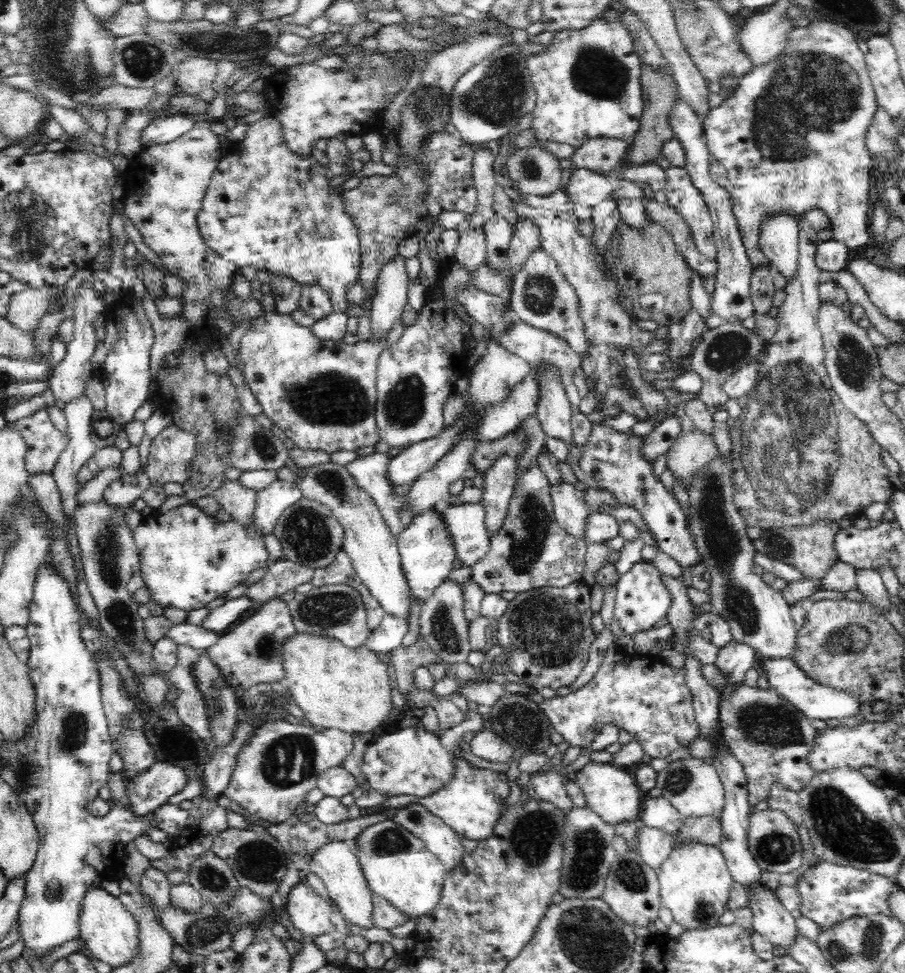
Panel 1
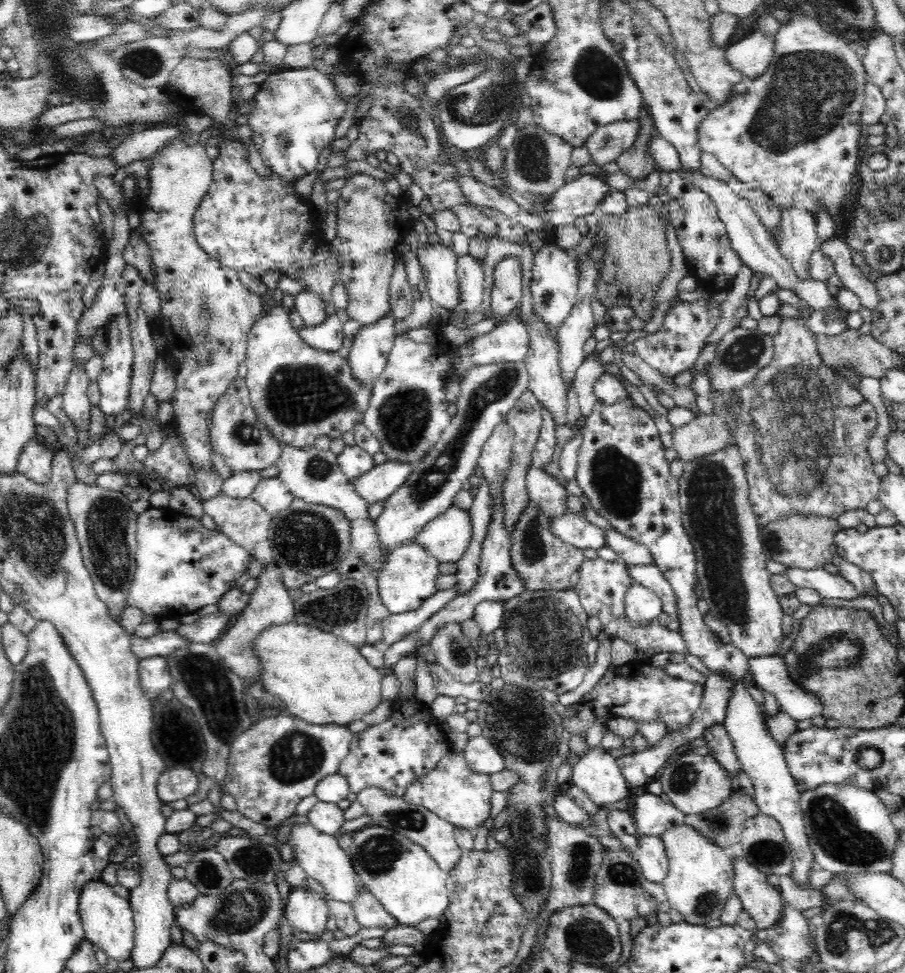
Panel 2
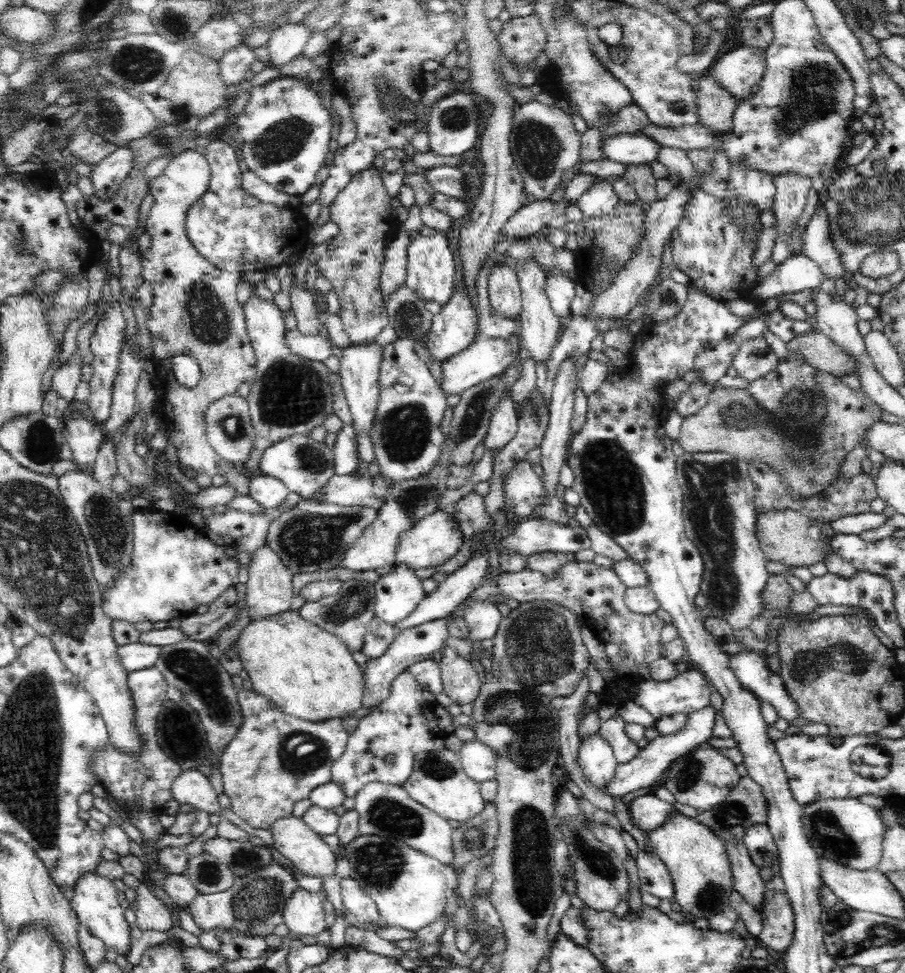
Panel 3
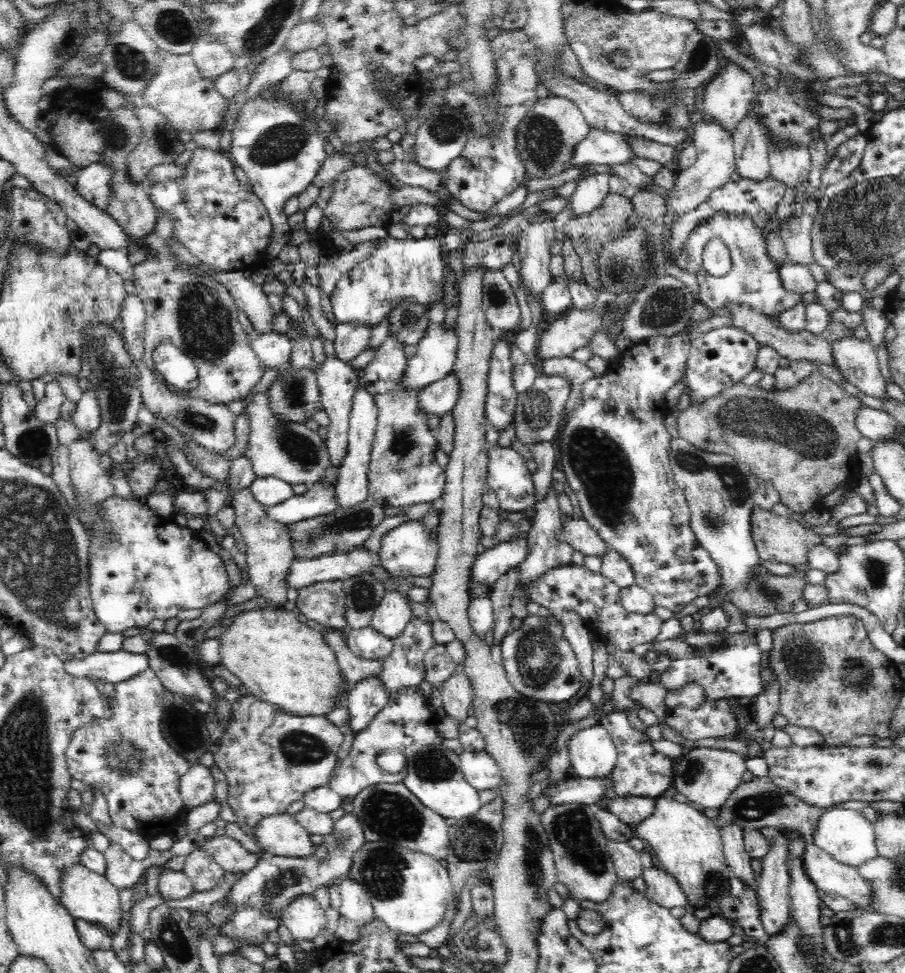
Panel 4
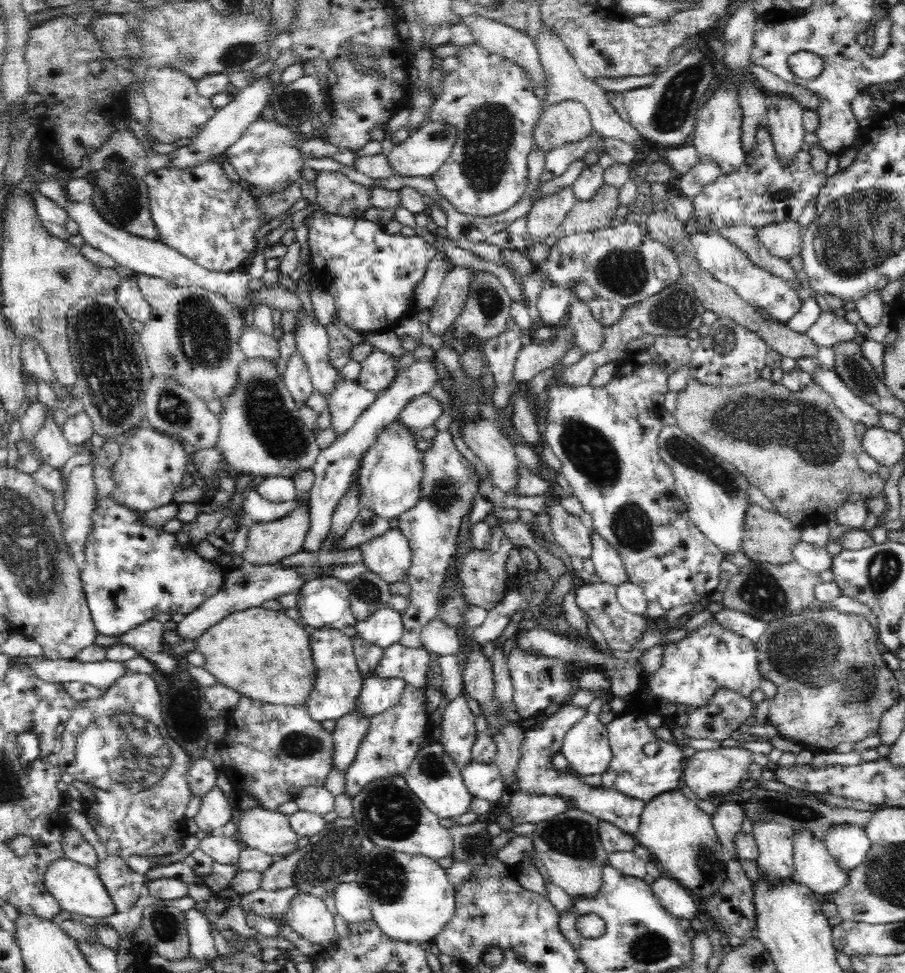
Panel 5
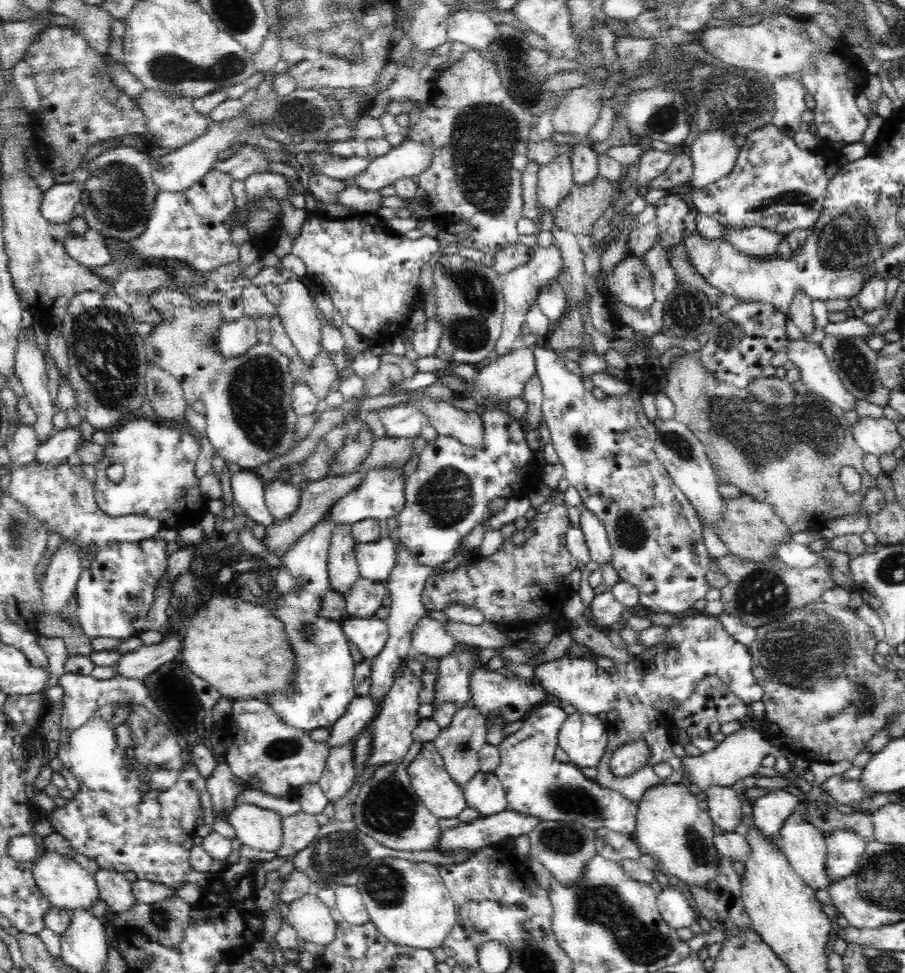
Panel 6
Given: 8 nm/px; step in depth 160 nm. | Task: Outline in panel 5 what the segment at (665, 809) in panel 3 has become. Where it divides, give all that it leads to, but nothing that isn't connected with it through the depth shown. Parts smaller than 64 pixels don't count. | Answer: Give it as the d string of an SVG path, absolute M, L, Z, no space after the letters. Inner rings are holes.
M566 702L561 704L557 712L543 716L538 724L524 729L524 740L522 740L522 746L520 746L520 762L518 762L518 768L514 772L514 785L511 792L518 790L522 793L564 797L570 803L570 808L590 813L598 820L608 821L618 826L620 830L633 835L639 829L642 808L644 808L646 801L626 796L622 792L606 789L603 786L591 787L584 783L582 777L578 774L574 775L567 770L561 772L554 769L552 765L553 757L561 750L566 732L578 720L582 720L586 716L586 712L588 712L588 709Z

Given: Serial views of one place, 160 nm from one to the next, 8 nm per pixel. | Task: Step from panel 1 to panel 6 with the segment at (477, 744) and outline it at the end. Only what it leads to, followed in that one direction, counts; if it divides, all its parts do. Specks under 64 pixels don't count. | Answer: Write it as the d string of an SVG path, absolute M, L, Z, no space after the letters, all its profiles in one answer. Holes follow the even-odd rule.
M478 771L464 785L463 791L468 807L482 817L507 809L506 789L494 772Z

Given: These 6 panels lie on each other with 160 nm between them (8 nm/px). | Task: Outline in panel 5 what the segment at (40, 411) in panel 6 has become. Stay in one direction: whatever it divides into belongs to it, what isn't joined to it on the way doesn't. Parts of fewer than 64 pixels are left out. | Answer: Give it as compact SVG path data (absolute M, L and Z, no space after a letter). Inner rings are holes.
M50 408L47 411L47 420L36 434L35 444L37 458L54 468L62 468L74 455L71 445L64 439L60 426L54 421L54 411Z

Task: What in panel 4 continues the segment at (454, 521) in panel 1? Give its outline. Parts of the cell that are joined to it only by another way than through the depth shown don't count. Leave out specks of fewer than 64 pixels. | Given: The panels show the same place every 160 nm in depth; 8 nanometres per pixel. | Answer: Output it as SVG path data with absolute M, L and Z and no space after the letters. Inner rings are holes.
M421 520L409 521L392 528L381 538L380 566L394 576L432 576L439 552L439 540Z

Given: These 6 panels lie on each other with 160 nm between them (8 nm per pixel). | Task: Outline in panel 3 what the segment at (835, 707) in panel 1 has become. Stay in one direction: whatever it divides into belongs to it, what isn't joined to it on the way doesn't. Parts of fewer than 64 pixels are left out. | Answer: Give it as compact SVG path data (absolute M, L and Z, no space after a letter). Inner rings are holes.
M756 650L732 655L730 669L747 691L762 701L770 702L788 723L800 717L798 704L790 697L782 677L768 667L766 659L760 657Z

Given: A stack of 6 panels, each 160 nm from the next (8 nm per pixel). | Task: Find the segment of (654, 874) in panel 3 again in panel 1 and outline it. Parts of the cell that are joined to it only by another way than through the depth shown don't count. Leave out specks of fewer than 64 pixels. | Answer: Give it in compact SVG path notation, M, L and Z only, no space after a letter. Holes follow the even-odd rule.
M648 826L639 828L637 834L637 854L655 871L660 871L662 864L669 858L672 853L673 835Z

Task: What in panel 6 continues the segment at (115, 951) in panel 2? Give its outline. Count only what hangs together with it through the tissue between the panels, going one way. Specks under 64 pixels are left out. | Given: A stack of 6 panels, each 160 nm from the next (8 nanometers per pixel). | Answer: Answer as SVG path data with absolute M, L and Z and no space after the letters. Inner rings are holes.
M48 851L36 860L33 876L37 888L52 904L52 907L72 912L76 910L91 912L94 904L101 899L94 874L90 874L88 870L82 868L72 857Z

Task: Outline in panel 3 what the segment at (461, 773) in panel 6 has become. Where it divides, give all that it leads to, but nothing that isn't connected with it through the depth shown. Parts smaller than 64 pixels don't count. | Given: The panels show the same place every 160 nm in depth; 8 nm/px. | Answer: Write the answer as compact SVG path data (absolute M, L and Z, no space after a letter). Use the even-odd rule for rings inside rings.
M444 646L441 649L442 660L439 662L444 692L457 704L474 702L480 694L480 674L474 670L472 662L462 658L456 648Z

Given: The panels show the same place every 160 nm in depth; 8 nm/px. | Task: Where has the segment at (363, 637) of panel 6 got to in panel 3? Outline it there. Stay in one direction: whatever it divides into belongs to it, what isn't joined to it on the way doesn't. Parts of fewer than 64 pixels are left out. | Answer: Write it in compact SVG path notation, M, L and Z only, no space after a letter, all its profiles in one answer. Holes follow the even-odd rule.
M398 563L375 583L375 616L397 626L427 595L414 569Z

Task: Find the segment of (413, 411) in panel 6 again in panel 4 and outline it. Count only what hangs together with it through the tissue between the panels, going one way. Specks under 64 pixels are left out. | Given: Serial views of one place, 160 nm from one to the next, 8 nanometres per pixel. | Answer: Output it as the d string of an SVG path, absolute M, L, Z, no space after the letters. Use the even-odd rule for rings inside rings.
M450 372L440 382L424 387L419 395L419 408L430 416L442 417L452 412L461 392L456 374Z

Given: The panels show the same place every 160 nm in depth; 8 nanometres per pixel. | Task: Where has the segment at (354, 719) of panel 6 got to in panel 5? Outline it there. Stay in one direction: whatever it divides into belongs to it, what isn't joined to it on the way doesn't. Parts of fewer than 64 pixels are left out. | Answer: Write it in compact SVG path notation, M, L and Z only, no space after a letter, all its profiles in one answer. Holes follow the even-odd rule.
M372 674L364 680L354 709L372 718L383 710L398 704L404 686L406 686L406 681L402 679L385 679Z

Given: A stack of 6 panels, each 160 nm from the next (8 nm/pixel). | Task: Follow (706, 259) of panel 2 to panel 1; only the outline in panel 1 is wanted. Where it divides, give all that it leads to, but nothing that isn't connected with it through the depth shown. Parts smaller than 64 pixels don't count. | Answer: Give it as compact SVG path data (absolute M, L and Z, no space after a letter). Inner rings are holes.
M671 166L666 170L668 181L663 188L668 204L686 219L698 251L708 259L717 258L713 220L703 194L694 186L685 168Z

